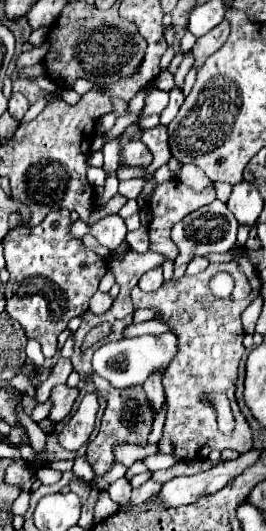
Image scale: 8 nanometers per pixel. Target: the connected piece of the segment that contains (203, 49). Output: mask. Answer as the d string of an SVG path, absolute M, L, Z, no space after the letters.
M223 20L217 28L207 32L205 36L197 38L197 42L193 46L193 58L195 58L195 62L193 62L191 68L199 70L205 64L205 60L225 44L227 36L229 36L229 22Z

